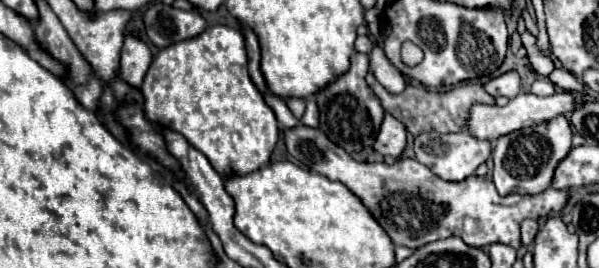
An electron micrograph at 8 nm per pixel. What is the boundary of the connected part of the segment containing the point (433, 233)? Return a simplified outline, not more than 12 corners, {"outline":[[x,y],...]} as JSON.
{"outline":[[285,130],[309,170],[345,184],[395,246],[449,236],[517,250],[525,218],[569,190],[499,196],[413,158],[355,162],[321,130]]}

